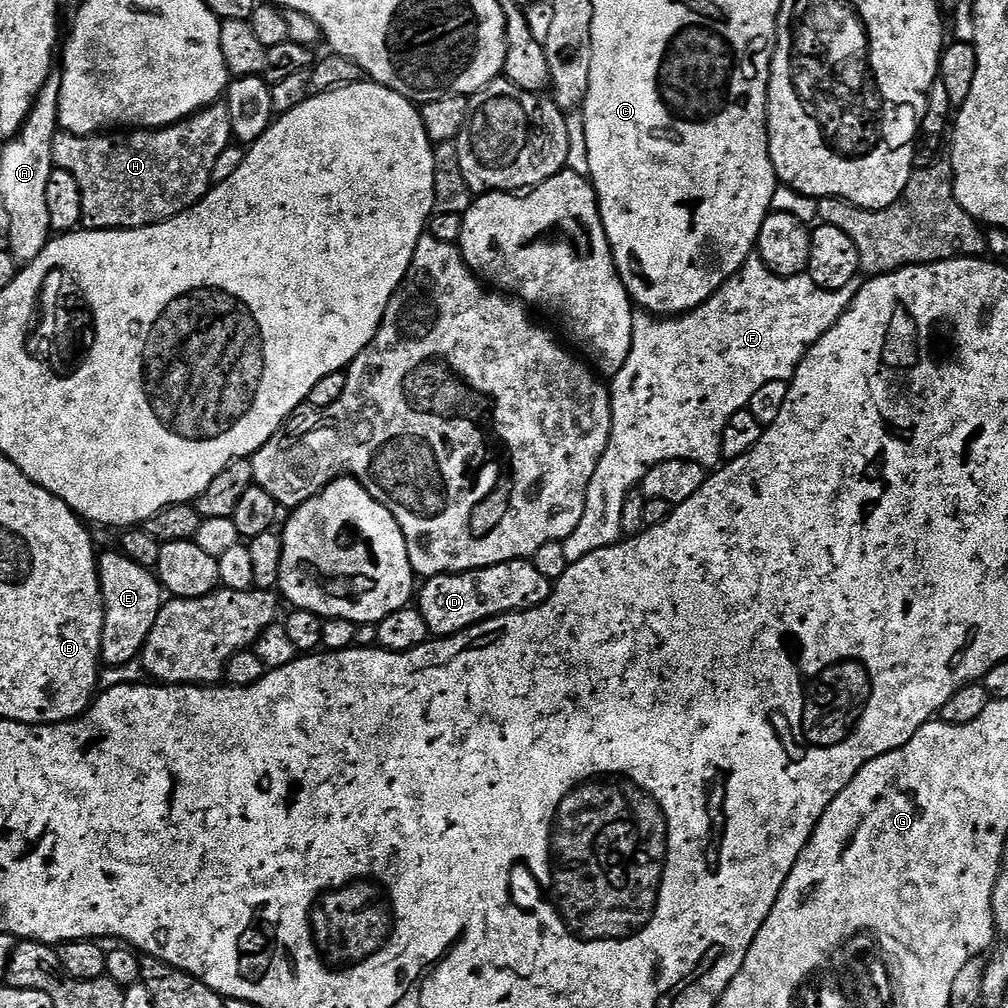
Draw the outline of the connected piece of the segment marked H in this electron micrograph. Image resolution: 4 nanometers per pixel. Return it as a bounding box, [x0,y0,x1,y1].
[52,102,233,232]

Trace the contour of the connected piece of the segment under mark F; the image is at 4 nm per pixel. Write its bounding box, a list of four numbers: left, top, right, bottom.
[562,254,861,561]

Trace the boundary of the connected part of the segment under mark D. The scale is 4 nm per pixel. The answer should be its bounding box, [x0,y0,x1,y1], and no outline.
[418,559,553,637]

